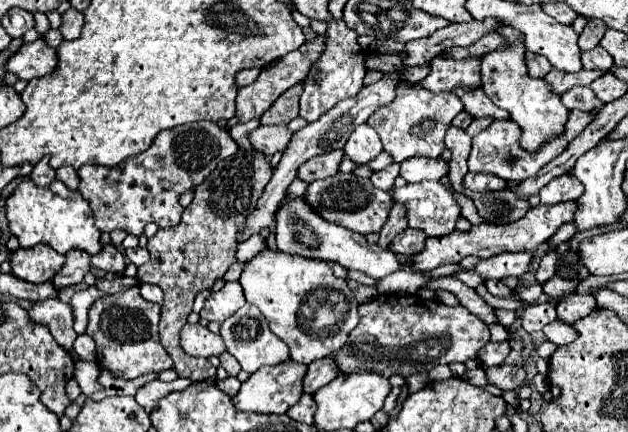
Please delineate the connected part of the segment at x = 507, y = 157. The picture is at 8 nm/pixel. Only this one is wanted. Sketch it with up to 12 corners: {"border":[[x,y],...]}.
{"border":[[570,111],[564,133],[538,153],[518,145],[520,127],[496,119],[472,139],[470,171],[506,181],[534,177],[594,121]]}

